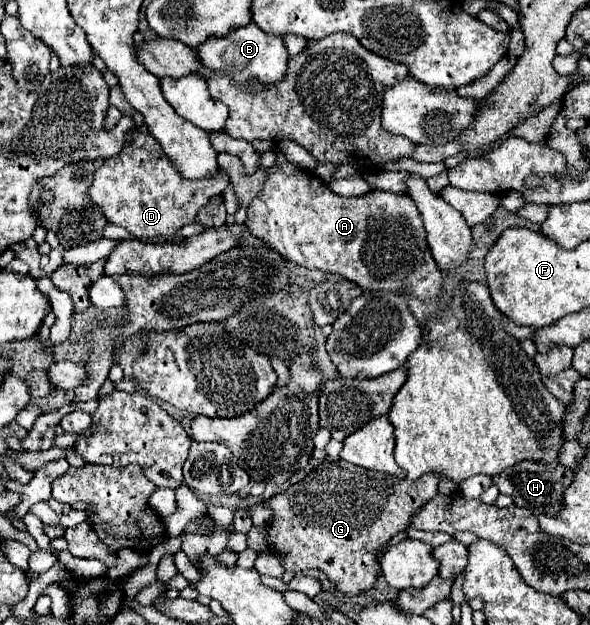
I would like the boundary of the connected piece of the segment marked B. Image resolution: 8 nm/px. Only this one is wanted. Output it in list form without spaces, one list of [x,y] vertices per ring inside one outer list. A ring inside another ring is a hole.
[[[256,23],[238,27],[232,35],[226,35],[222,39],[210,37],[196,49],[196,57],[206,73],[220,71],[228,75],[240,89],[244,89],[250,81],[258,81],[260,85],[274,85],[282,81],[288,61],[288,53],[284,49],[282,39],[278,39],[276,35],[266,35],[262,29],[256,27]]]

